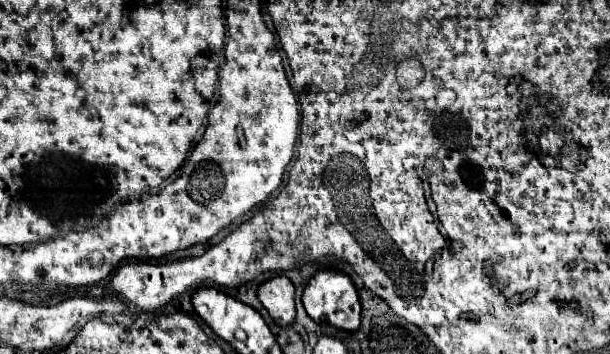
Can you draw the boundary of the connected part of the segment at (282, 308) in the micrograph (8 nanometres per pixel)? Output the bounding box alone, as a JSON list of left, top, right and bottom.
[258,277,294,327]

